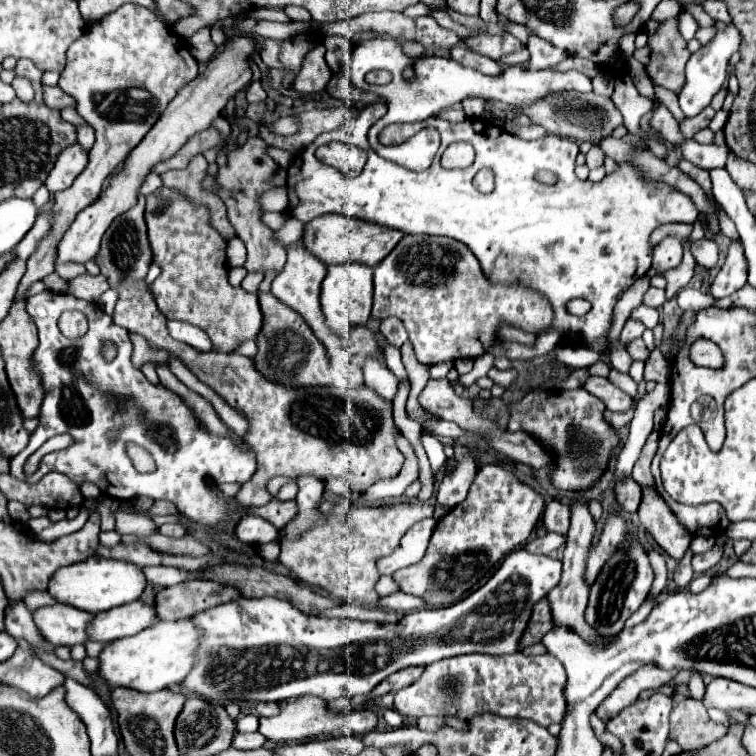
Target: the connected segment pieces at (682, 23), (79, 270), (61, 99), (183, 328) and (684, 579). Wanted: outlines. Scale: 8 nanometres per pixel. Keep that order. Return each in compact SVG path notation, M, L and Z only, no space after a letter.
M680 12L678 14L678 30L684 36L684 40L692 40L696 28L698 28L698 24L696 24L696 20L688 12Z
M58 264L56 266L56 272L64 278L64 280L74 280L76 276L82 276L82 274L86 274L86 268L82 266L82 264Z
M44 86L44 102L46 102L50 108L62 110L62 108L74 104L74 98L68 96L66 92L62 92L58 86Z
M168 322L168 332L174 340L180 340L180 342L186 342L188 346L200 350L200 352L210 352L212 350L212 342L210 338L206 336L206 332L198 326L192 326L188 322Z
M688 548L688 552L684 554L684 558L680 560L680 564L678 564L678 568L676 568L676 572L674 572L674 582L678 584L678 588L686 588L688 584L690 584L690 580L692 580L692 566L690 566L690 560L692 560L692 550Z

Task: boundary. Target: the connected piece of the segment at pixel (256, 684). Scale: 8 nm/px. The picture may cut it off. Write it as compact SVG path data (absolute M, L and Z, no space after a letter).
M526 548L514 550L510 556L504 558L504 562L500 564L498 572L476 592L472 592L468 598L456 602L454 606L446 606L446 608L422 608L422 610L414 610L410 614L404 616L404 620L400 624L376 624L376 622L360 622L360 620L348 620L348 618L322 618L322 616L306 616L302 612L298 612L290 602L286 600L278 600L278 598L240 598L236 602L230 604L222 604L216 608L210 608L206 612L200 612L198 616L194 616L192 620L204 628L206 638L200 646L200 654L198 654L198 662L192 668L192 672L186 676L186 680L182 682L188 690L204 696L206 700L218 700L218 702L226 702L226 700L254 700L254 702L280 702L280 700L288 700L294 696L302 696L302 694L316 694L324 700L338 700L338 698L350 698L350 696L366 696L374 690L374 686L378 686L384 678L388 678L390 674L408 668L408 666L428 666L432 662L444 660L444 658L452 658L452 656L460 656L460 654L514 654L518 652L518 640L528 624L528 618L532 614L532 606L542 600L552 588L556 588L560 584L560 576L562 576L562 562L550 556L536 556L526 552Z

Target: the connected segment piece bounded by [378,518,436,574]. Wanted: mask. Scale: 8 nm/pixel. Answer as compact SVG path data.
M426 518L418 524L414 524L400 540L400 546L386 558L378 560L378 570L380 574L394 574L400 568L406 568L410 564L416 564L418 560L422 560L426 548L428 548L428 540L432 536L432 530L436 526L434 518Z

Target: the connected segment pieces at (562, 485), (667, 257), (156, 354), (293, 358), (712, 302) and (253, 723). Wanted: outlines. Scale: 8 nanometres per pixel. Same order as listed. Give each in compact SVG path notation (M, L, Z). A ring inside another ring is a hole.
M532 390L520 400L510 402L510 420L506 430L524 430L556 454L556 464L550 478L560 490L584 490L590 488L604 472L610 450L618 446L616 432L602 420L604 402L586 392L574 390Z
M666 238L654 248L652 266L658 272L666 272L668 268L676 268L682 262L682 240Z
M130 334L130 340L134 344L134 352L132 352L134 366L140 368L144 362L166 362L168 360L168 352L166 350L150 348L146 338L142 338L138 334Z
M260 292L258 302L264 314L264 326L256 338L258 344L258 354L254 356L256 368L268 380L294 388L332 384L330 358L326 356L326 348L314 336L312 328L308 328L306 320L302 320L302 316L298 316L292 308L286 308L286 304L280 304L280 300L274 298L272 292ZM284 332L292 332L292 334L284 334Z
M682 288L676 296L678 300L678 306L682 310L688 310L688 312L694 312L698 314L702 308L710 308L710 306L716 306L716 298L710 296L710 294L704 294L704 292L698 292L698 290L692 290L692 288Z
M248 714L244 718L238 718L236 728L238 728L238 732L256 732L258 730L258 716Z

